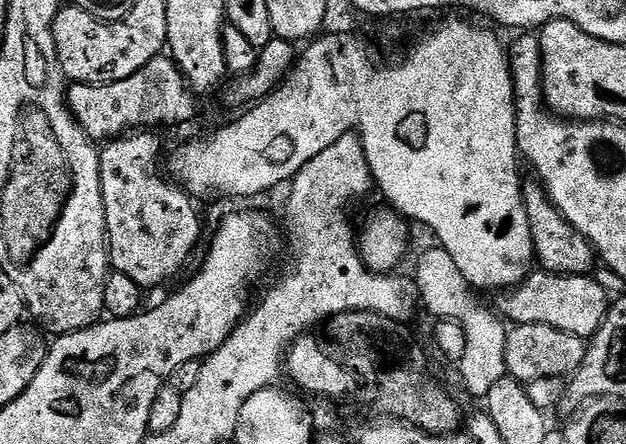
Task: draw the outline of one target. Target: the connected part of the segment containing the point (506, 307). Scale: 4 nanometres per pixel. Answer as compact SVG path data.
M546 272L528 274L521 285L506 291L500 298L503 299L499 302L498 313L508 323L515 326L545 324L584 340L589 340L601 328L609 305L605 288L601 288L601 284L592 277Z

